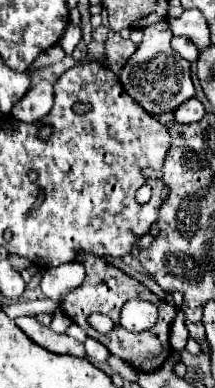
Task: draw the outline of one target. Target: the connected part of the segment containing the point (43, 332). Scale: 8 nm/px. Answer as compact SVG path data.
M16 317L16 325L40 347L52 351L52 353L62 353L62 355L74 355L74 357L84 357L84 345L68 335L54 333L50 327L44 327L42 323L36 321L36 317Z

